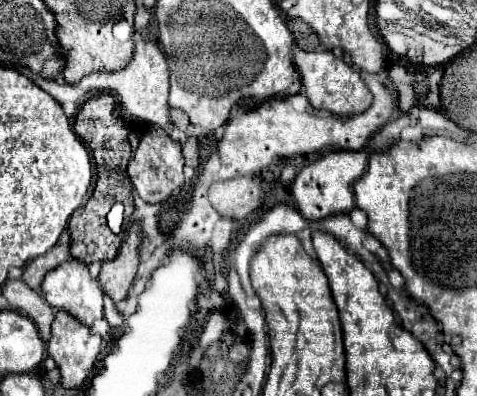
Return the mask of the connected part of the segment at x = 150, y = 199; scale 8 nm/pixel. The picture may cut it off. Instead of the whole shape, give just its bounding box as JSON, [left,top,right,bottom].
[128,129,184,203]

